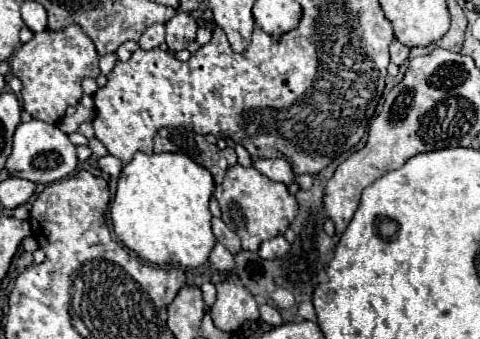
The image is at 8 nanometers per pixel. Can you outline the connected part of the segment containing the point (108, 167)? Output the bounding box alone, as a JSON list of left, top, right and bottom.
[99,155,123,179]

